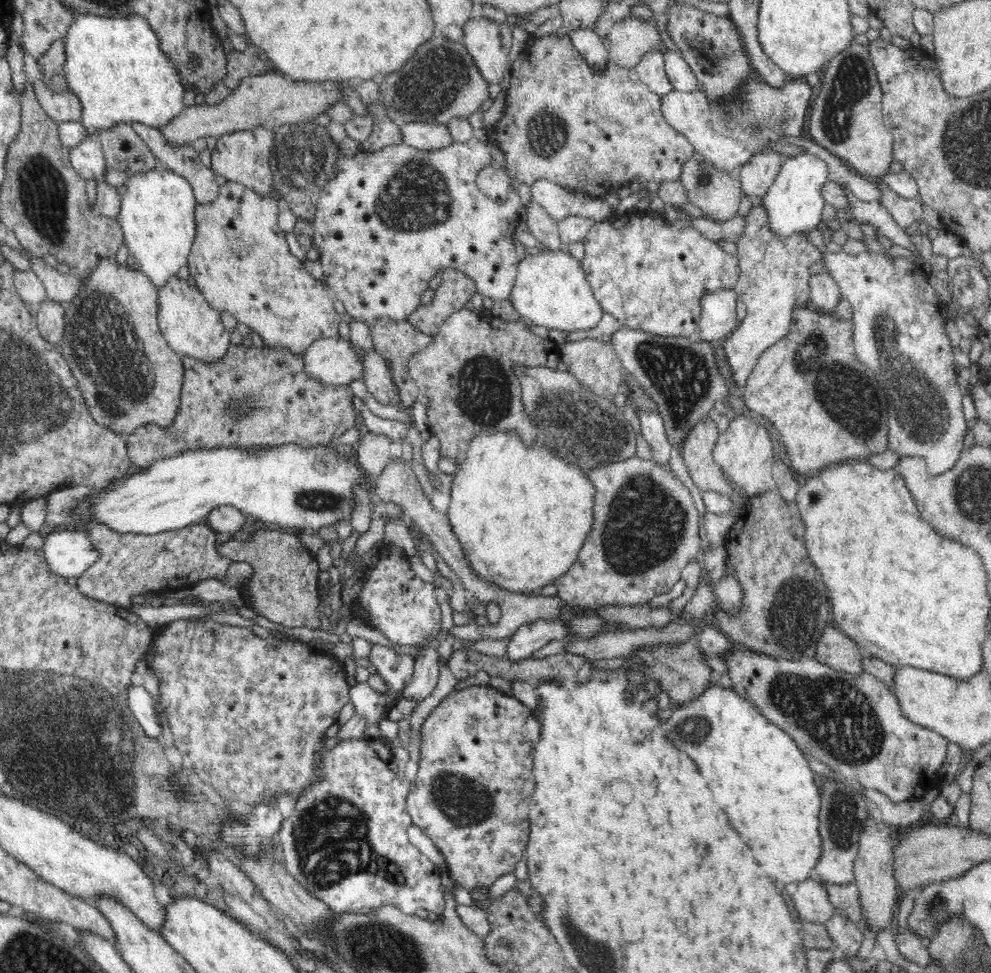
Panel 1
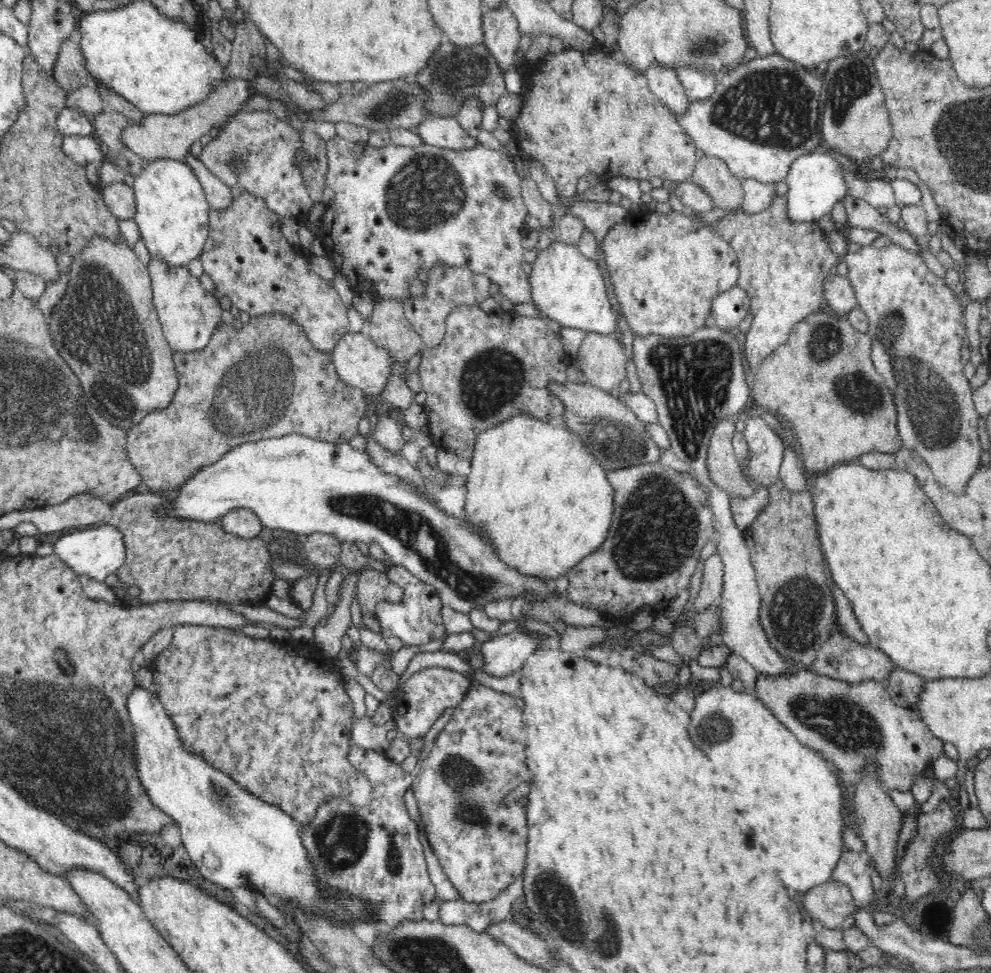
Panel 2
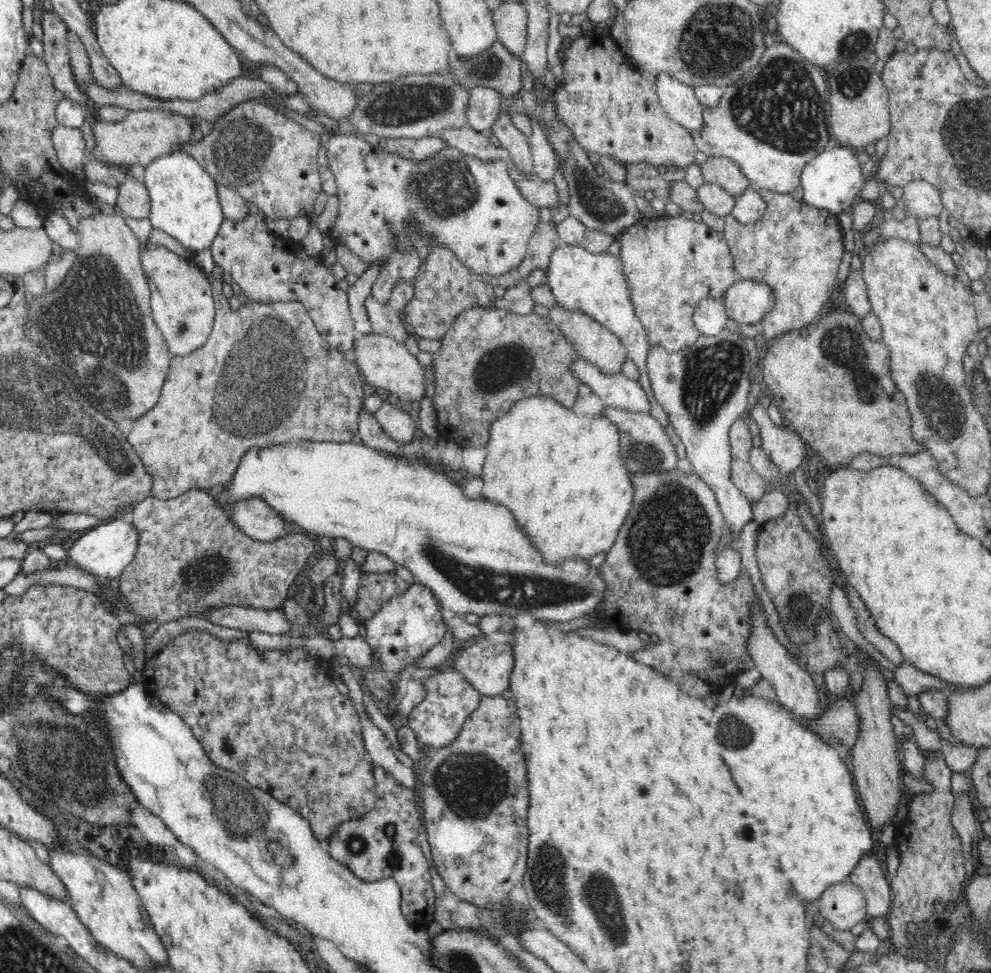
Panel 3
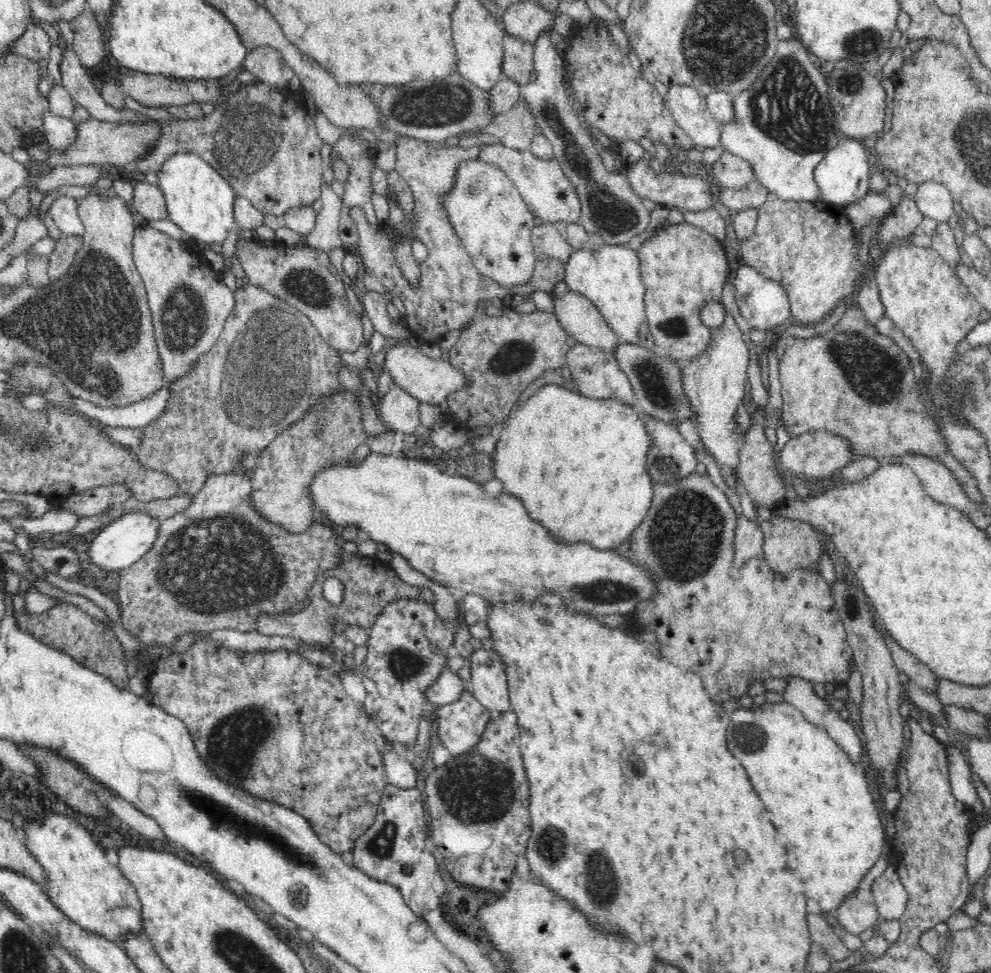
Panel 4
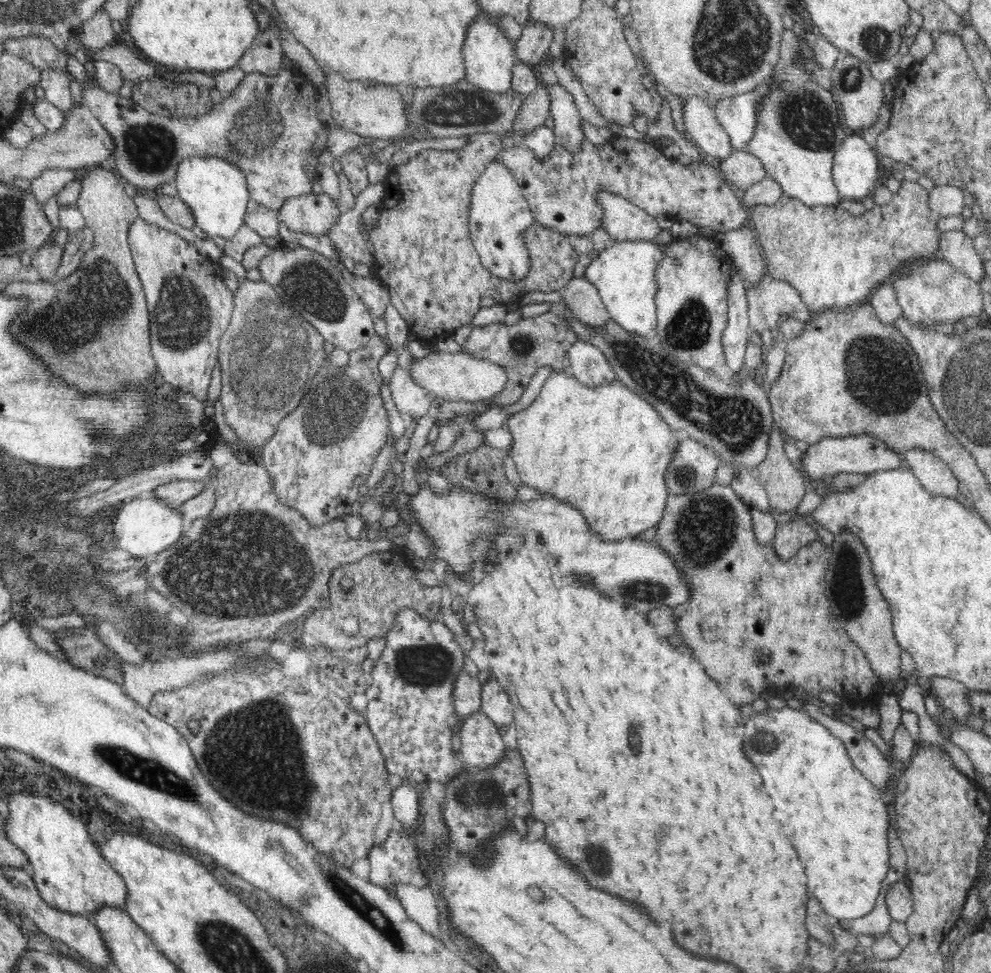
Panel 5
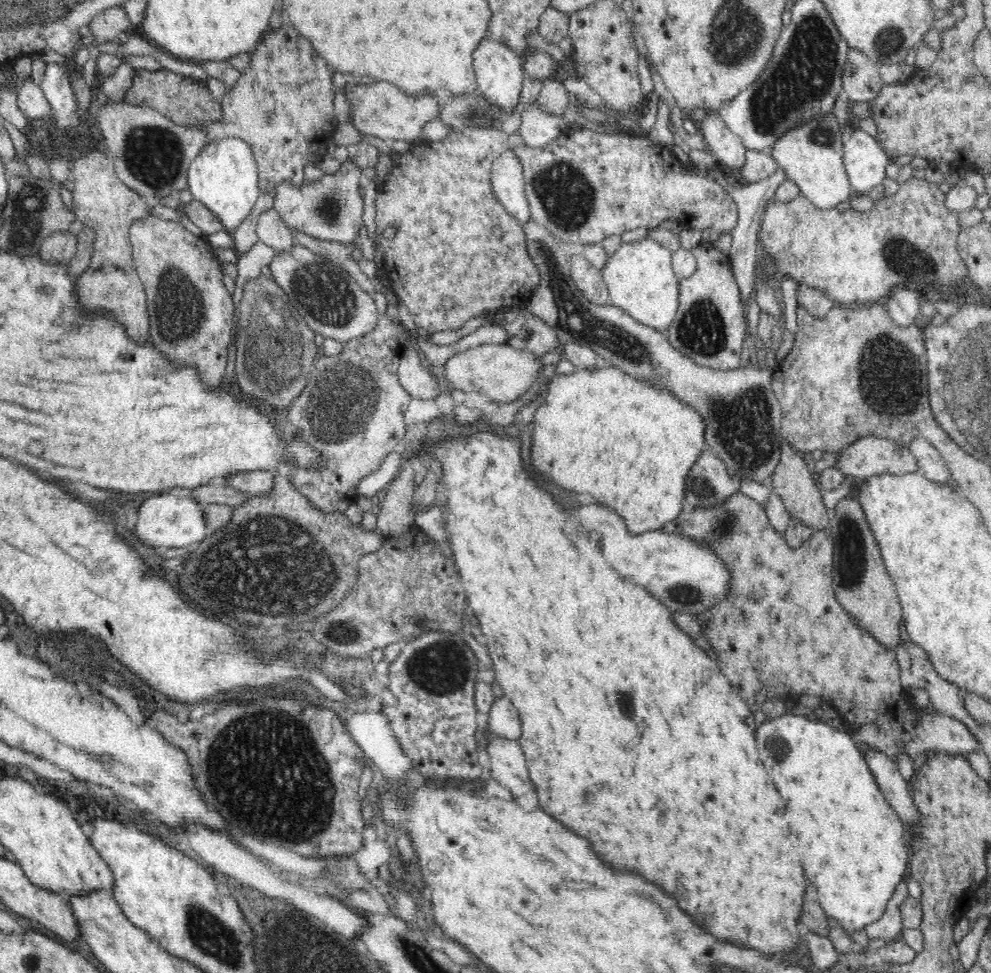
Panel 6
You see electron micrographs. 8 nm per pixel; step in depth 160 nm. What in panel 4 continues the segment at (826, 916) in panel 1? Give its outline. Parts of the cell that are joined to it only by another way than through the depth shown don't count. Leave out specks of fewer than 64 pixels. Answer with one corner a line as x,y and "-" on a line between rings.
890,854
880,858
861,880
859,888
836,908
839,925
848,932
859,935
868,928
876,927
880,918
873,898
872,884
890,866

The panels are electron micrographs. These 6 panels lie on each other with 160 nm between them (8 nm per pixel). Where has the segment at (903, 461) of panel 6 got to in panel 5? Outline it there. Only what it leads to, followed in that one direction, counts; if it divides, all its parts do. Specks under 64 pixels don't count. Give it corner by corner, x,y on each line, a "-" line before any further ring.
828,436
824,440
818,440
816,444
809,444
804,456
798,466
818,484
827,475
834,476
841,472
869,476
874,472
900,468
898,452
890,449
884,441
875,436

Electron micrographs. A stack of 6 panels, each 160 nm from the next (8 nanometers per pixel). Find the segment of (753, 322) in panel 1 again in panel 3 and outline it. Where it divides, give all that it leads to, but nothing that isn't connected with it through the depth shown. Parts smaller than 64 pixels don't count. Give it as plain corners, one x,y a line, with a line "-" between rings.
759,189
765,200
764,214
756,222
742,224
726,215
723,235
727,240
738,278
764,281
772,287
776,304
760,322
766,341
815,322
836,288
839,263
844,253
836,214
795,200
792,195

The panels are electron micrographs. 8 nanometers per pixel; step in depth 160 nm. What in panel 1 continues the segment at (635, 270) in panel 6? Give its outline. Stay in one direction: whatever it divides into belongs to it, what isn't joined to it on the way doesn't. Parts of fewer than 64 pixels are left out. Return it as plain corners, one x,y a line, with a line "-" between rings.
565,247
558,250
544,249
536,255
526,255
520,260
516,274
516,282
510,294
510,301
515,310
536,324
547,329
562,330
564,332
576,330
592,330
604,309
594,297
586,273
582,269
581,262
570,255

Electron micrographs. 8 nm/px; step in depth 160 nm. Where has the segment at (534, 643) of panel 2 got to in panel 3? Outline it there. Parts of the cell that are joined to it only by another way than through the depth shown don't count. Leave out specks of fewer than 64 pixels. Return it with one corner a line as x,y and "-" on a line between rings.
483,638
461,650
448,667
461,672
481,696
501,696
509,687
513,669
513,646
510,641
492,643

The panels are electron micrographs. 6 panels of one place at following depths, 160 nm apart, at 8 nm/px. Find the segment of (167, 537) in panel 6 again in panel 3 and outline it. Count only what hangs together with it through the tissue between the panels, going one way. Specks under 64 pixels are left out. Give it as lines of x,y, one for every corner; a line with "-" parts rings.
112,517
92,524
88,531
79,537
69,552
70,564
81,568
102,580
114,579
134,560
138,548
138,531
127,517

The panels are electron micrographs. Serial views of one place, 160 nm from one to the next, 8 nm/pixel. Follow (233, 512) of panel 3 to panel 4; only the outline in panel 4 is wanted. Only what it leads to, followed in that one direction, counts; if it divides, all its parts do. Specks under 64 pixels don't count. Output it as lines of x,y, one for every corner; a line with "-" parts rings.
344,389
335,395
322,395
319,398
320,404
316,404
316,410
275,436
256,457
254,470
249,472
254,509
264,515
266,521
276,523
290,533
302,533
314,525
318,509
308,488
317,473
328,466
352,462
356,448
371,441
368,433
362,429
363,413
354,393

